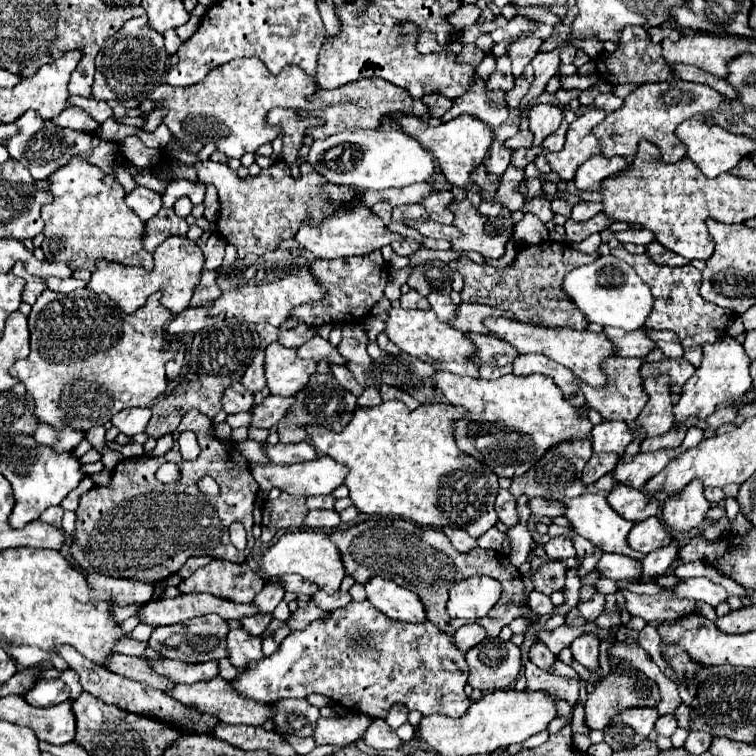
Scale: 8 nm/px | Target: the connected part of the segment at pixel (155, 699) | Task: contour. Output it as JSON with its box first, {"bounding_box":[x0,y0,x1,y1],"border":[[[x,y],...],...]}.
{"bounding_box":[53,646,219,734],"border":[[[61,646],[61,650],[53,650],[57,656],[61,656],[71,670],[75,670],[81,678],[81,686],[83,690],[91,692],[95,698],[103,700],[105,704],[115,704],[123,710],[129,710],[129,712],[135,712],[135,714],[145,714],[149,718],[157,718],[157,720],[163,720],[163,722],[171,722],[173,726],[181,728],[181,730],[195,730],[197,734],[201,732],[209,732],[215,724],[219,724],[217,718],[213,716],[203,716],[195,710],[189,710],[187,706],[183,706],[181,702],[175,702],[173,698],[169,698],[167,694],[163,694],[161,690],[155,690],[141,682],[135,682],[135,680],[129,680],[125,676],[117,676],[109,670],[105,670],[103,666],[93,666],[93,662],[89,662],[81,652],[73,650],[73,646]]]}

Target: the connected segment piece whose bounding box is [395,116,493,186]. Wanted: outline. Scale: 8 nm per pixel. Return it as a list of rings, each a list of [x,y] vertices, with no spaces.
[[[397,116],[395,120],[405,134],[415,138],[425,150],[429,150],[437,158],[437,164],[439,164],[443,176],[453,186],[467,186],[469,184],[469,174],[473,172],[473,168],[477,164],[483,162],[491,142],[493,142],[493,132],[489,130],[489,126],[479,122],[477,118],[471,118],[471,116],[457,116],[457,118],[443,122],[435,128],[423,120],[419,120],[417,116]]]

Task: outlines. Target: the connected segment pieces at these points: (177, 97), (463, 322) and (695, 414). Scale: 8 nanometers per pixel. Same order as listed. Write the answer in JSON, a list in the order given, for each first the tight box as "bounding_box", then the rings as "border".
[{"bounding_box":[139,58,315,158],"border":[[[237,58],[211,70],[199,84],[173,88],[161,84],[153,96],[145,98],[139,106],[143,114],[157,108],[165,108],[165,126],[179,142],[209,140],[229,158],[241,158],[247,152],[255,152],[261,144],[273,142],[279,136],[279,128],[269,128],[265,116],[271,108],[301,108],[309,110],[309,96],[315,94],[315,80],[297,66],[287,66],[281,74],[271,76],[261,60]]]},{"bounding_box":[449,302,515,334],"border":[[[461,302],[457,306],[457,318],[453,318],[453,322],[449,322],[453,328],[461,330],[461,332],[479,332],[479,334],[487,334],[487,328],[483,326],[483,318],[487,316],[507,316],[507,318],[515,318],[509,312],[501,312],[497,308],[491,306],[483,306],[483,304],[467,304]]]},{"bounding_box":[673,336,751,428],"border":[[[721,336],[713,344],[703,344],[703,364],[685,382],[683,392],[681,392],[681,400],[673,408],[675,428],[685,426],[685,422],[689,418],[707,420],[721,404],[727,404],[731,398],[745,396],[751,390],[749,364],[751,364],[751,360],[745,354],[743,346],[731,336]]]}]

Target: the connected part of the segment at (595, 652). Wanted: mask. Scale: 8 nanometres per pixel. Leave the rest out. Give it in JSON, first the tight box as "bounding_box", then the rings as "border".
{"bounding_box":[571,632,599,670],"border":[[[585,632],[581,634],[579,638],[575,638],[571,642],[571,652],[573,652],[573,658],[583,664],[585,668],[589,670],[597,670],[599,668],[599,638],[595,632]]]}

